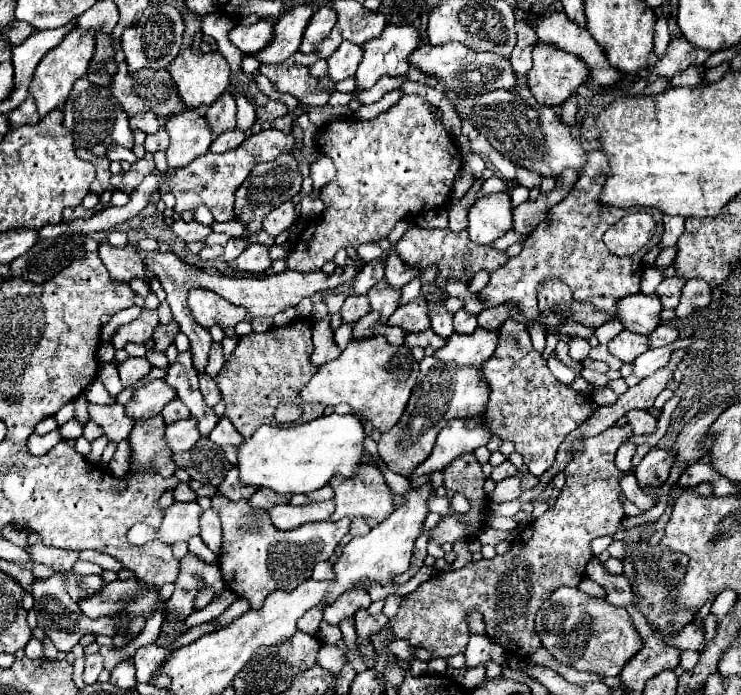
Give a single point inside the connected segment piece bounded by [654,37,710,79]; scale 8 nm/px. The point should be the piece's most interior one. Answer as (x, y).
(680, 54)

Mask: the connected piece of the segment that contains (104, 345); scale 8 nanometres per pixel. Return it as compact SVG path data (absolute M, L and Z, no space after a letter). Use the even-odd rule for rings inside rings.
M102 341L102 343L100 343L98 359L100 359L102 363L112 363L112 361L114 361L114 353L116 353L116 349L112 347L110 341Z

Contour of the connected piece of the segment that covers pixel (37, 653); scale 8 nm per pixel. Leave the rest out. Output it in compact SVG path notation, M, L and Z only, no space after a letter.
M30 639L24 651L26 651L26 657L30 657L30 659L44 657L44 647L42 647L42 643L38 639Z

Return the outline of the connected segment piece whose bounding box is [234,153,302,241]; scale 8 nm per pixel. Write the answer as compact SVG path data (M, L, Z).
M284 153L274 161L268 163L260 163L252 169L252 173L248 175L248 179L236 189L236 221L240 221L246 227L246 235L242 235L240 239L248 241L252 235L256 235L262 229L262 219L276 209L280 203L290 201L294 195L300 193L300 185L302 185L302 177L298 173L296 167L296 159L292 153Z

